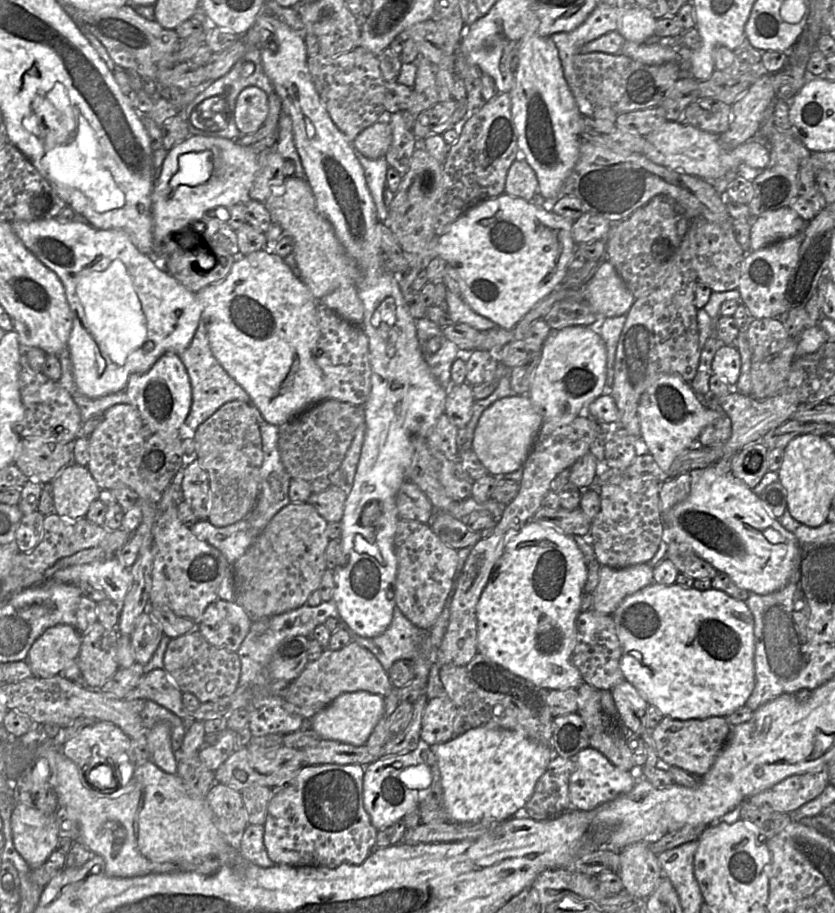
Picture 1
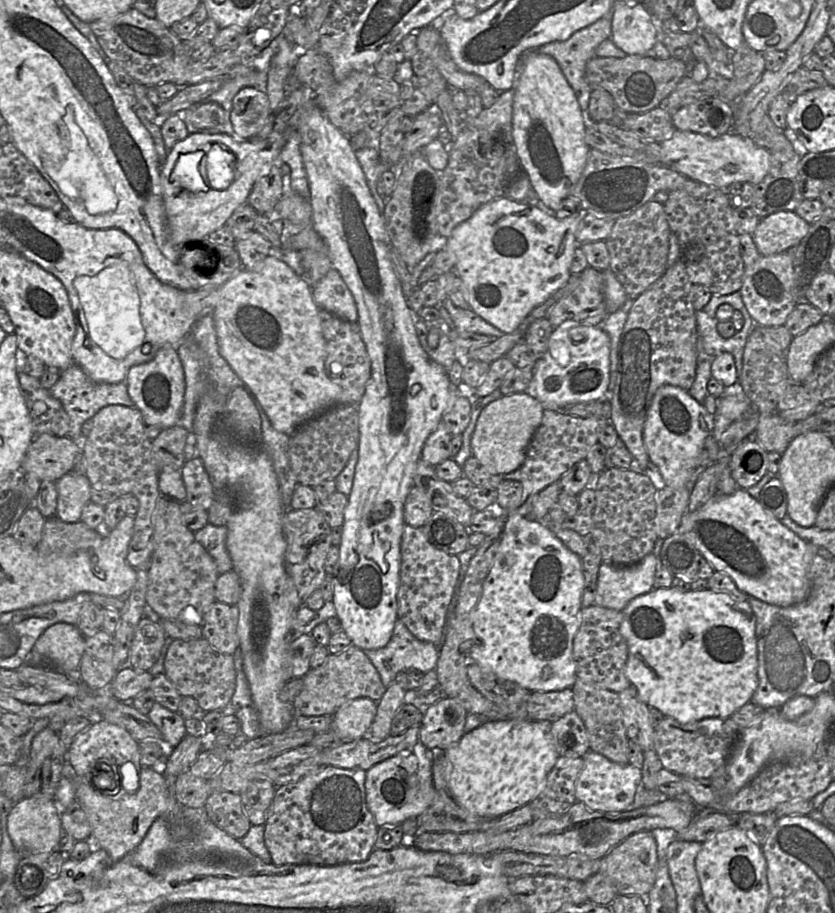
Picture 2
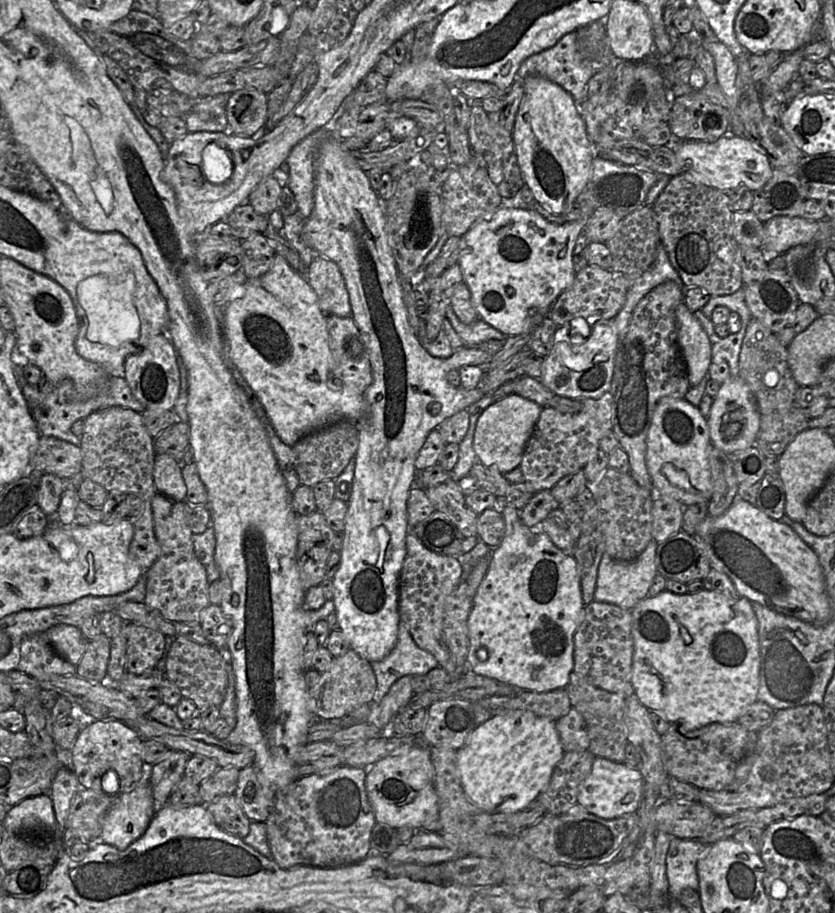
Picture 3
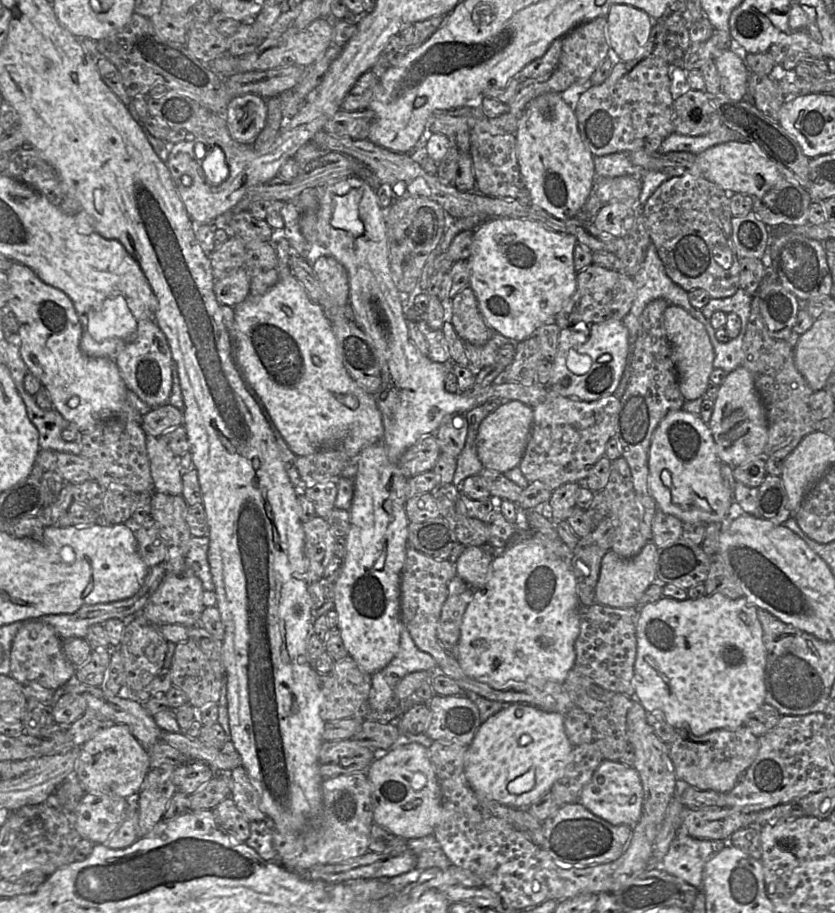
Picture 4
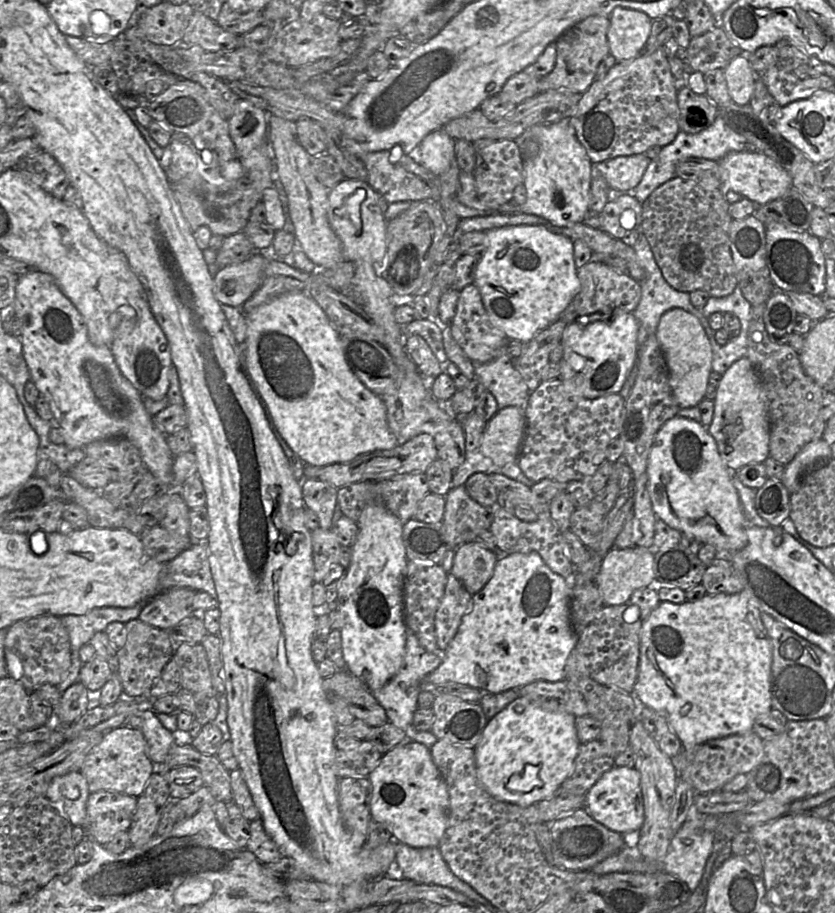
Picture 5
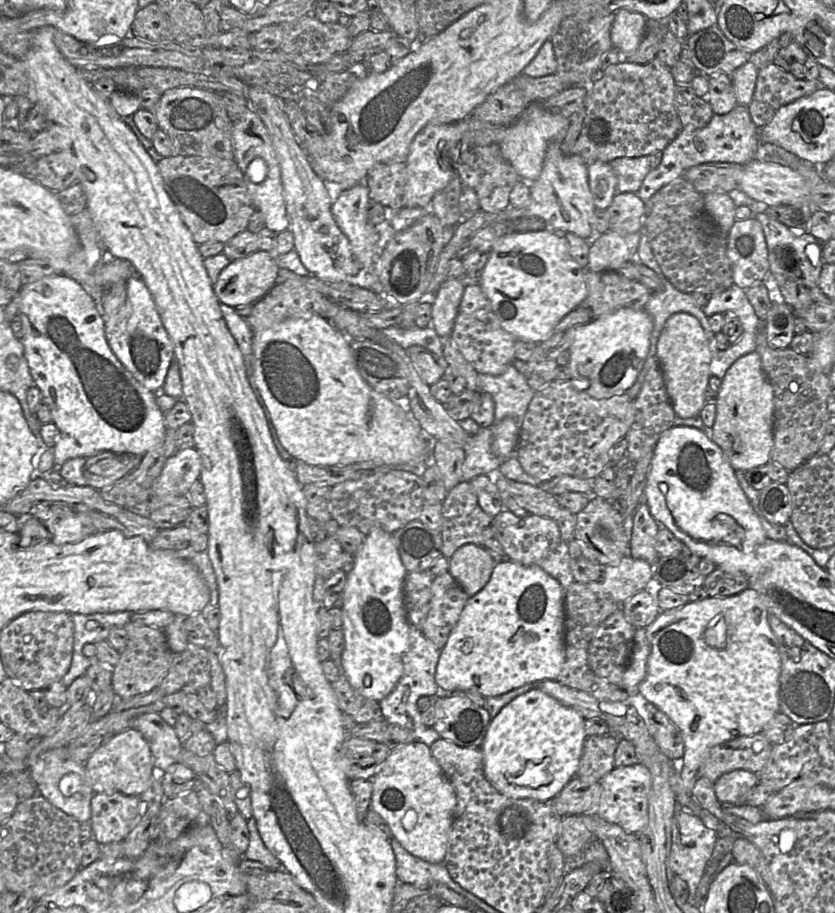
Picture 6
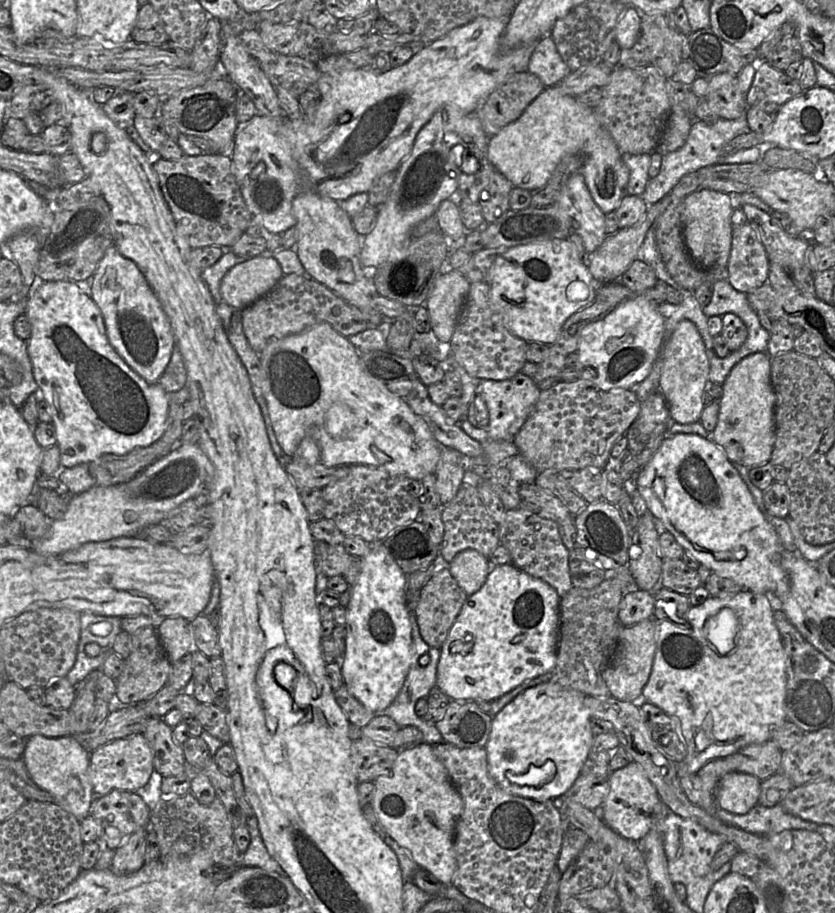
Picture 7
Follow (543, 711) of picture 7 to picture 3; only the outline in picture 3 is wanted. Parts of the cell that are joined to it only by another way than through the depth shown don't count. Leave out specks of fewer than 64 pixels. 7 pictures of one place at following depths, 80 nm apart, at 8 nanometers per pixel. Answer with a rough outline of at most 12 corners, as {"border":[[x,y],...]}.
{"border":[[518,709],[458,749],[466,796],[515,813],[563,749],[554,720]]}

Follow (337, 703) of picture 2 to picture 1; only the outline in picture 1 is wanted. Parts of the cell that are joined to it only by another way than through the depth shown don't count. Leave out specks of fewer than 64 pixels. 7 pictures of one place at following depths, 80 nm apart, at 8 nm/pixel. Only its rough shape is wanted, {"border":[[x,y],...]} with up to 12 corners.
{"border":[[355,641],[308,661],[283,699],[310,719],[343,693],[386,697],[388,671]]}

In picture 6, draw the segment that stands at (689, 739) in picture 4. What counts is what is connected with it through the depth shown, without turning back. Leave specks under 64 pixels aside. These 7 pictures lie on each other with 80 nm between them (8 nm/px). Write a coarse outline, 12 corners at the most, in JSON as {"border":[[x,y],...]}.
{"border":[[762,735],[710,749],[698,775],[711,784],[733,770],[759,773],[773,745]]}

